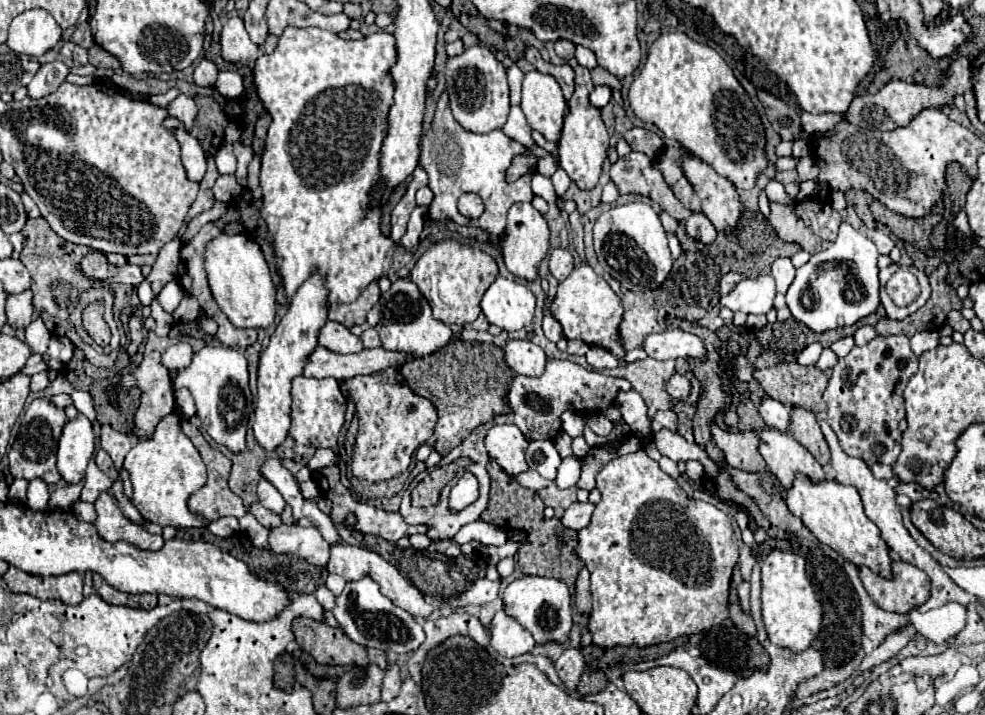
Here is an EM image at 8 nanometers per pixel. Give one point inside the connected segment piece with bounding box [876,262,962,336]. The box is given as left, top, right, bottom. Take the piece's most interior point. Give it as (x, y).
(932, 316)

